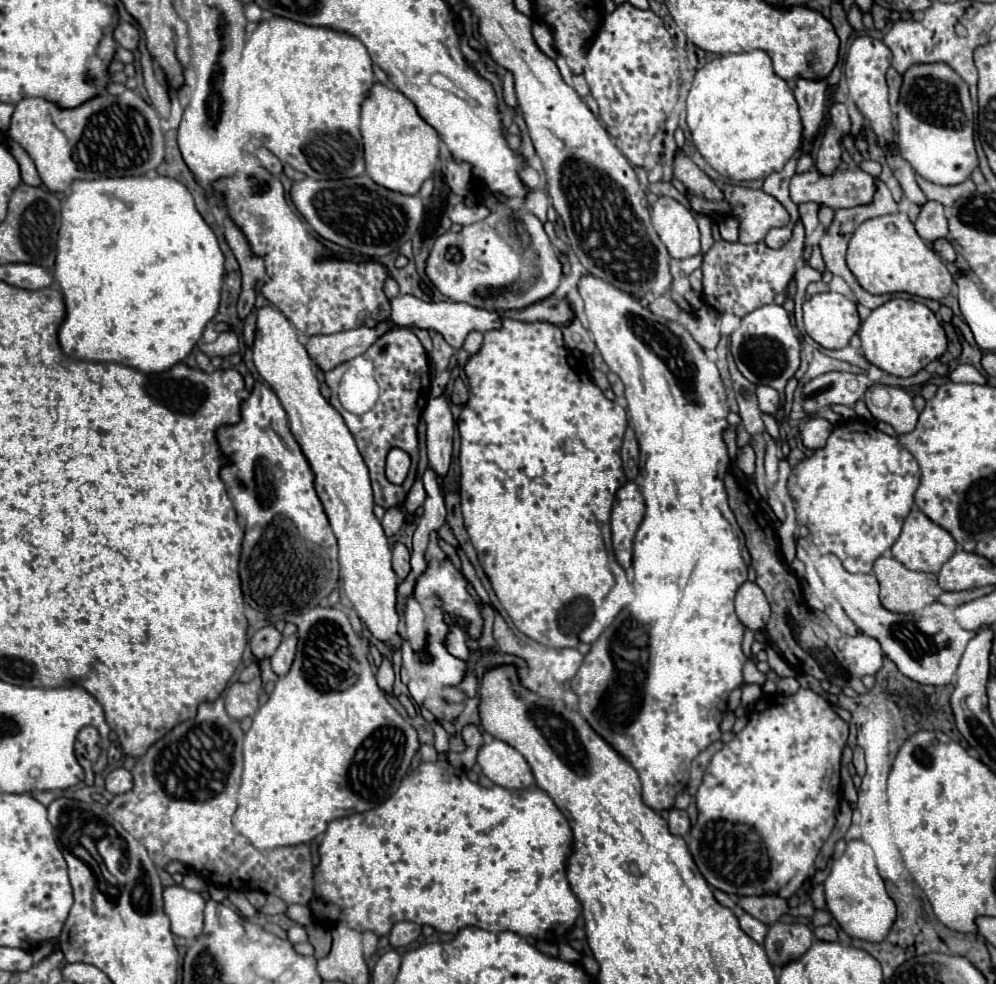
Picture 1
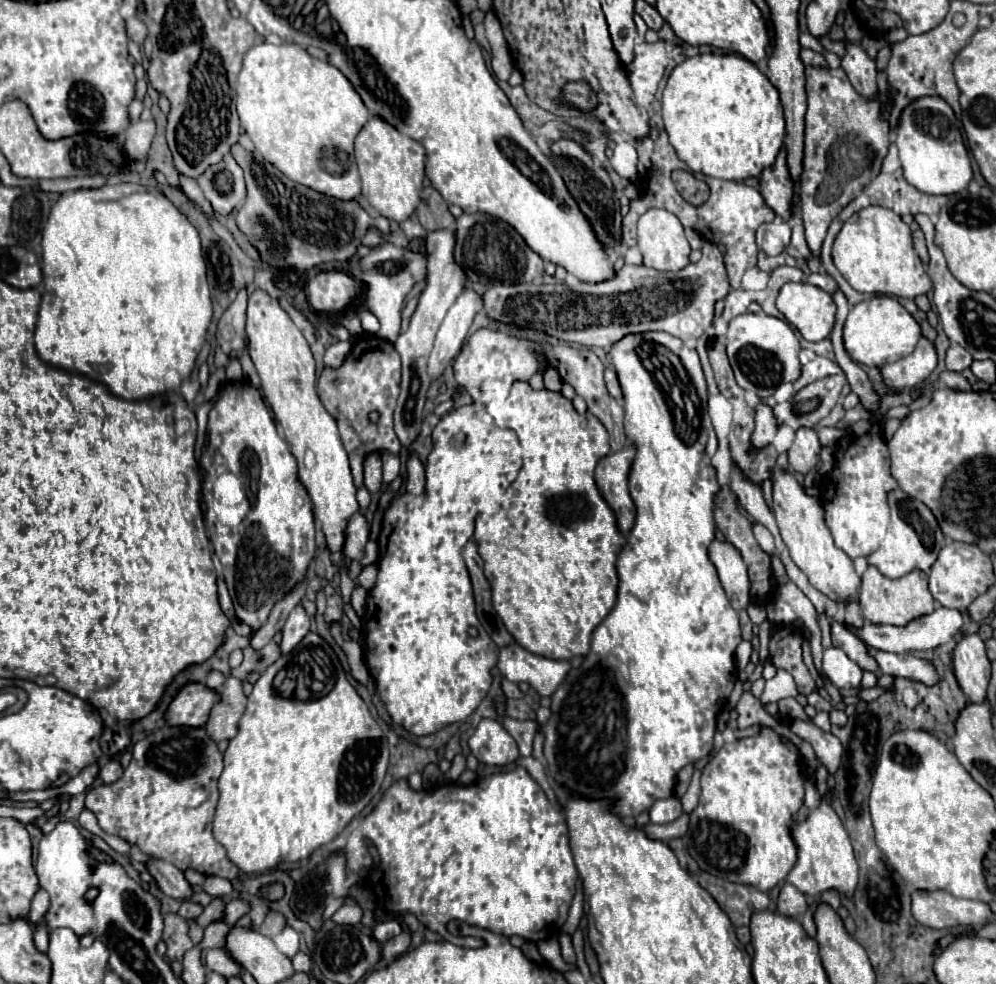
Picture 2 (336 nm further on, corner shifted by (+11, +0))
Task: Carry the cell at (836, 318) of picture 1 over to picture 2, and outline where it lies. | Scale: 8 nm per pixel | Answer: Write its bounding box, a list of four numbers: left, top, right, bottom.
[777,283,835,341]

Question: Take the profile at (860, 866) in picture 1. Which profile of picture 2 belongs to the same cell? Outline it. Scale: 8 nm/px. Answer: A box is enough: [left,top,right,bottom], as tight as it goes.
[787,797,857,897]

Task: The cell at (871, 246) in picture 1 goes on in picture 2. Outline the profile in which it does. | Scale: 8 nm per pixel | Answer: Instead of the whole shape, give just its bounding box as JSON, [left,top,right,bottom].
[833,207,931,299]

